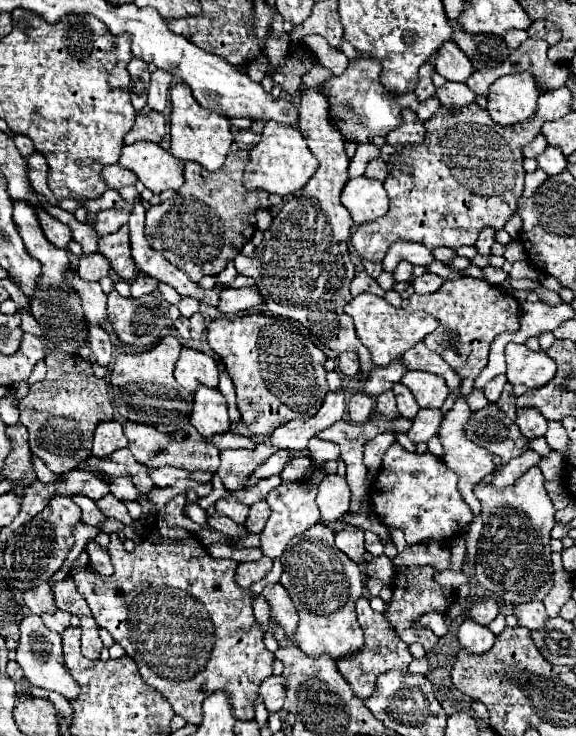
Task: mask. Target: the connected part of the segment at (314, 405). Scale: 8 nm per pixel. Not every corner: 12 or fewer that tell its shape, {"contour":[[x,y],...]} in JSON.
{"contour":[[223,315],[207,341],[251,435],[313,417],[325,353],[265,315]]}

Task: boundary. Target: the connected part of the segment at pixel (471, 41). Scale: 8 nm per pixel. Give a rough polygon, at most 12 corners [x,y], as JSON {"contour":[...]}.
{"contour":[[467,33],[451,39],[475,69],[497,67],[511,55],[499,35]]}

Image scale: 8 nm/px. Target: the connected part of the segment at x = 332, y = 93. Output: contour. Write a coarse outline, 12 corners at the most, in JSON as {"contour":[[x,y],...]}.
{"contour":[[357,53],[323,83],[331,123],[357,145],[399,127],[377,59]]}

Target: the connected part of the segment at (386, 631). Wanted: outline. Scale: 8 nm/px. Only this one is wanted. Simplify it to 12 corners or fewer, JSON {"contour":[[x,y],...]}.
{"contour":[[369,599],[355,603],[363,647],[337,659],[359,699],[377,675],[407,671],[413,655]]}

